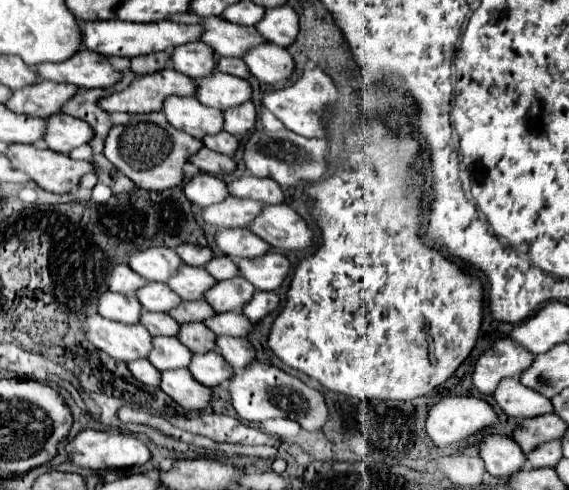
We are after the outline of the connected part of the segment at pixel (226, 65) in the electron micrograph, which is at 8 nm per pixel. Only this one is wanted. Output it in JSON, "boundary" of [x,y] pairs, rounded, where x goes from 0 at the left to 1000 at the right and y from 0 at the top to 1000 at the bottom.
{"boundary":[[[383,118],[383,143],[422,155],[422,159],[439,159],[439,143],[425,127],[425,118]]]}

